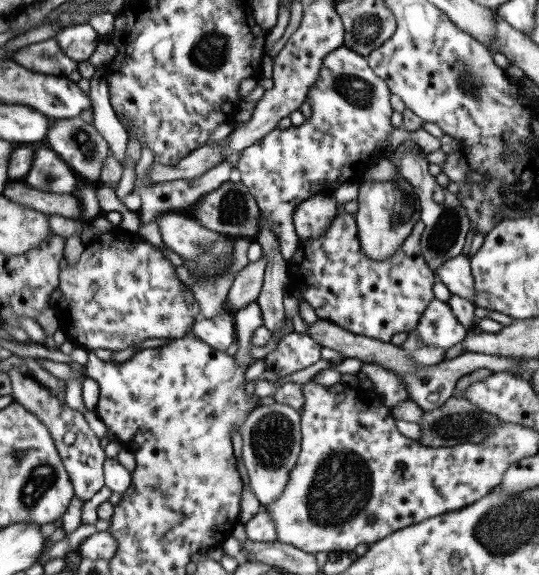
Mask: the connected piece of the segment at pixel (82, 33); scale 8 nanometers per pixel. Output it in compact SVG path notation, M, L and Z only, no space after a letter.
M87 24L63 28L53 38L63 54L74 61L87 60L101 40L99 34Z

